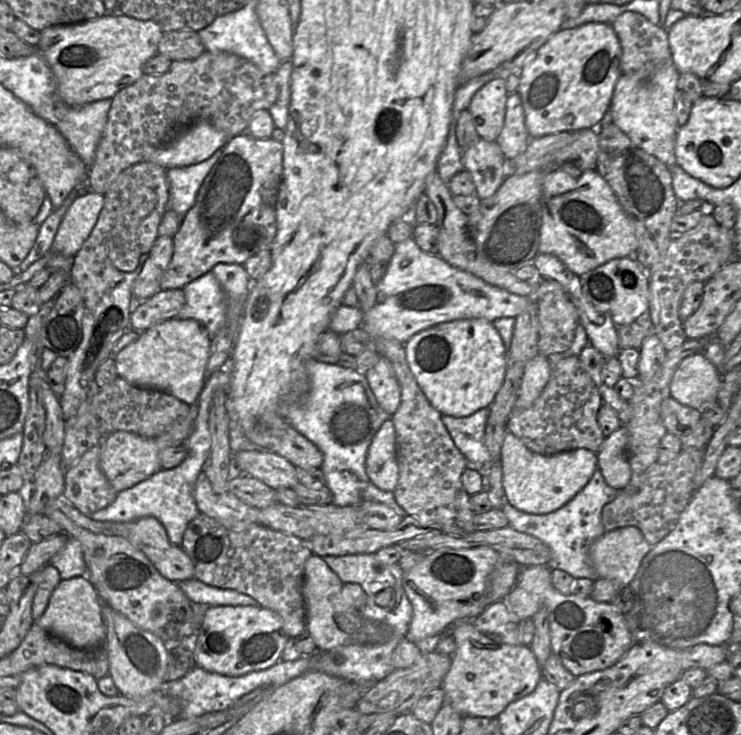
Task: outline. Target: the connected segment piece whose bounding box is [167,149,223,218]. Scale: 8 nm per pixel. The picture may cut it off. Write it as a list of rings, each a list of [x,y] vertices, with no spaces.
[[[219,149],[207,160],[195,165],[167,170],[170,186],[169,208],[174,210],[181,218],[195,204],[197,193],[204,179],[218,161],[222,152],[223,149]]]

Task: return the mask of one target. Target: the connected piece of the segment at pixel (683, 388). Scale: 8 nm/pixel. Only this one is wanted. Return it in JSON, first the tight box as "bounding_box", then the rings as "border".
{"bounding_box":[670,353,720,410],"border":[[[701,353],[685,357],[677,367],[671,384],[670,397],[680,404],[702,410],[720,388],[720,373]]]}

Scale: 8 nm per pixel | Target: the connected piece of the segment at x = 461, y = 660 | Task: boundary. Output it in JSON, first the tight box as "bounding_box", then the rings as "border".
{"bounding_box":[442,621,542,717],"border":[[[461,621],[450,628],[456,650],[452,655],[442,689],[445,702],[448,702],[461,716],[497,717],[511,702],[530,694],[542,679],[541,668],[535,654],[529,646],[496,643],[479,632],[471,621]]]}

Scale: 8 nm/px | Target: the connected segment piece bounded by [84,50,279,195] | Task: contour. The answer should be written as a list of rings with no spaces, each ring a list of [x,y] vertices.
[[[206,50],[193,60],[173,61],[171,68],[164,74],[144,74],[111,99],[106,127],[97,145],[94,161],[87,170],[85,189],[105,195],[124,170],[148,162],[156,150],[169,145],[197,121],[208,121],[230,138],[245,133],[252,117],[261,110],[268,111],[278,96],[279,87],[274,73],[264,73],[251,61],[228,52],[212,53]]]

